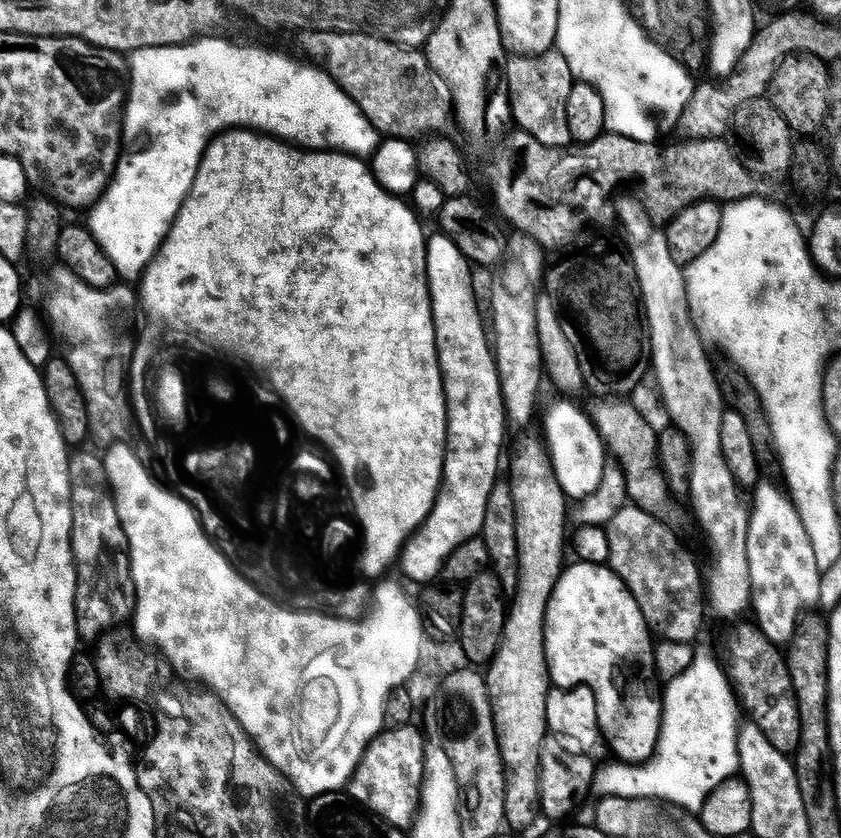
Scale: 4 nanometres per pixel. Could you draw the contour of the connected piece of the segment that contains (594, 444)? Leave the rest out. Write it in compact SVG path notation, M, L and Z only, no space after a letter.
M562 402L549 412L546 418L546 432L546 446L552 459L552 467L565 495L576 502L590 497L600 486L603 471L608 463L605 441L593 419L580 412L574 405Z

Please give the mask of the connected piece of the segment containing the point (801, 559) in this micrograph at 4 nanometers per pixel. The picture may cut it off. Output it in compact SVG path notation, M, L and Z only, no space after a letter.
M767 482L757 485L754 510L751 509L747 532L747 556L751 572L752 606L762 624L763 635L778 644L789 643L796 632L797 620L803 615L802 598L816 606L820 601L822 570L810 545L809 535L802 526L800 513L791 499Z

